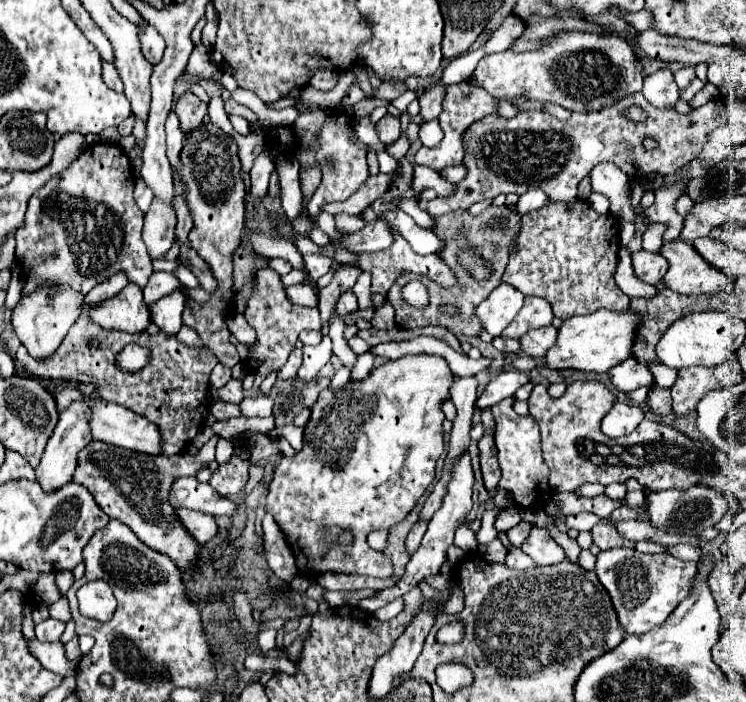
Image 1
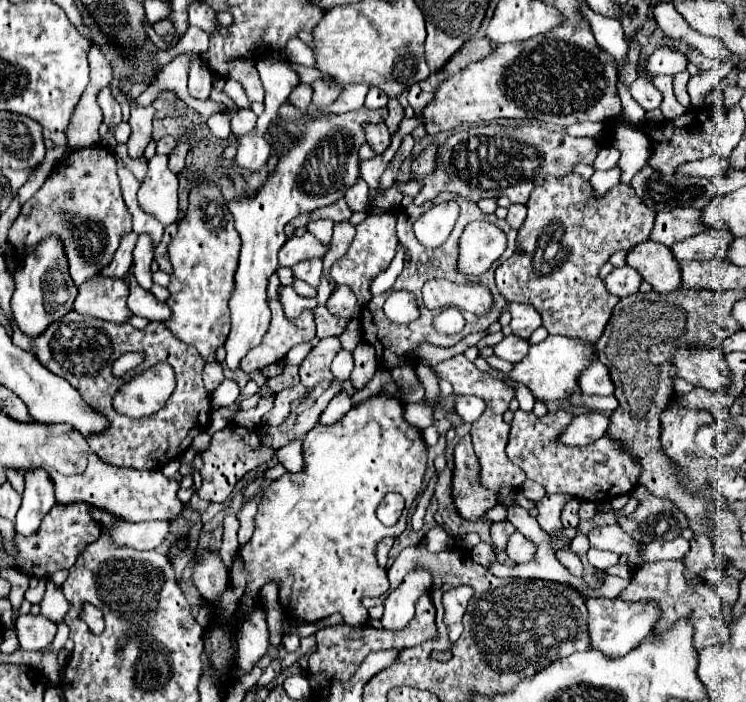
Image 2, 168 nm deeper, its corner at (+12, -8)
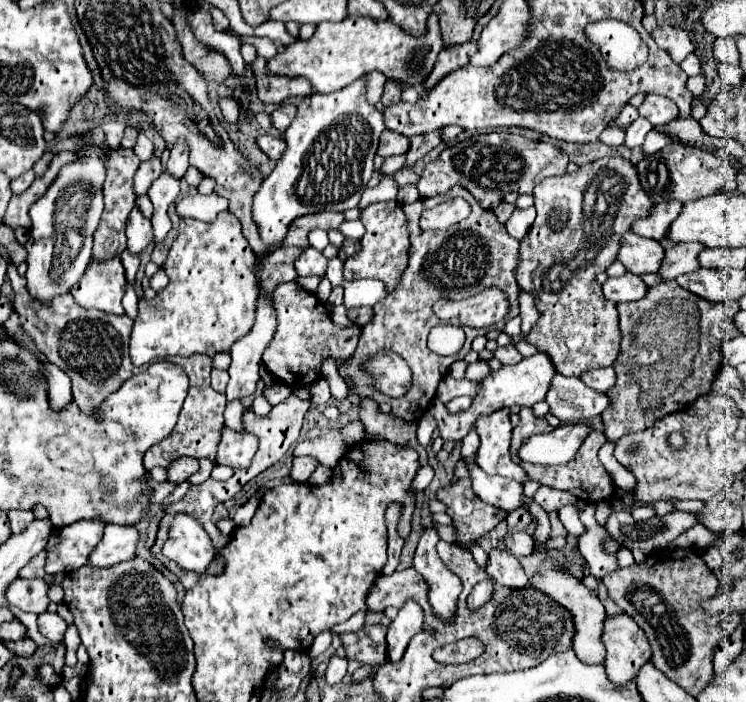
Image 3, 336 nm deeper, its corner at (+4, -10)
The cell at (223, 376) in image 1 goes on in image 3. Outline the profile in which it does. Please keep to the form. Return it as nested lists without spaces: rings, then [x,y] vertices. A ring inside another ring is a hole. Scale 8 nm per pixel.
[[[212,369],[212,389],[218,393],[224,393],[224,387],[228,383],[228,371]]]

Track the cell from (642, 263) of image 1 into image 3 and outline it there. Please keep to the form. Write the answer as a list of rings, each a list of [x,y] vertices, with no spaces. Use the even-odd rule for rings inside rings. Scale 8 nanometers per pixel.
[[[624,273],[622,277],[616,279],[608,279],[602,285],[604,297],[614,301],[614,303],[624,303],[624,301],[638,301],[640,297],[646,295],[648,287],[644,285],[644,281],[638,275],[632,273]]]

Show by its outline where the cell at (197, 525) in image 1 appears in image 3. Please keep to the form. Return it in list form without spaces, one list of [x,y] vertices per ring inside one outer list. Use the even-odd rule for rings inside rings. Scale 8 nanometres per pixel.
[[[108,523],[104,527],[104,537],[92,551],[88,565],[110,567],[120,561],[136,557],[136,545],[140,541],[140,531],[136,527],[120,527]]]

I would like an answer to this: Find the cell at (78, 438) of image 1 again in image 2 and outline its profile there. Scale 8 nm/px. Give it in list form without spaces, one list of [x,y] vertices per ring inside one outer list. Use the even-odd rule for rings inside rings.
[[[36,469],[36,473],[28,473],[26,477],[26,489],[22,495],[22,507],[16,515],[16,533],[30,537],[40,527],[44,515],[54,507],[54,489],[52,481],[48,481],[48,475],[42,473],[42,469]]]

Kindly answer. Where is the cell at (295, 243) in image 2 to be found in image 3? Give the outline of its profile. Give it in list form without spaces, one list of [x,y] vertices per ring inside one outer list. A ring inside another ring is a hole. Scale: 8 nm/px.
[[[280,247],[274,253],[268,255],[268,259],[262,261],[262,271],[260,271],[260,283],[264,283],[266,291],[272,293],[278,283],[292,281],[296,277],[294,261],[304,249],[300,247]]]

